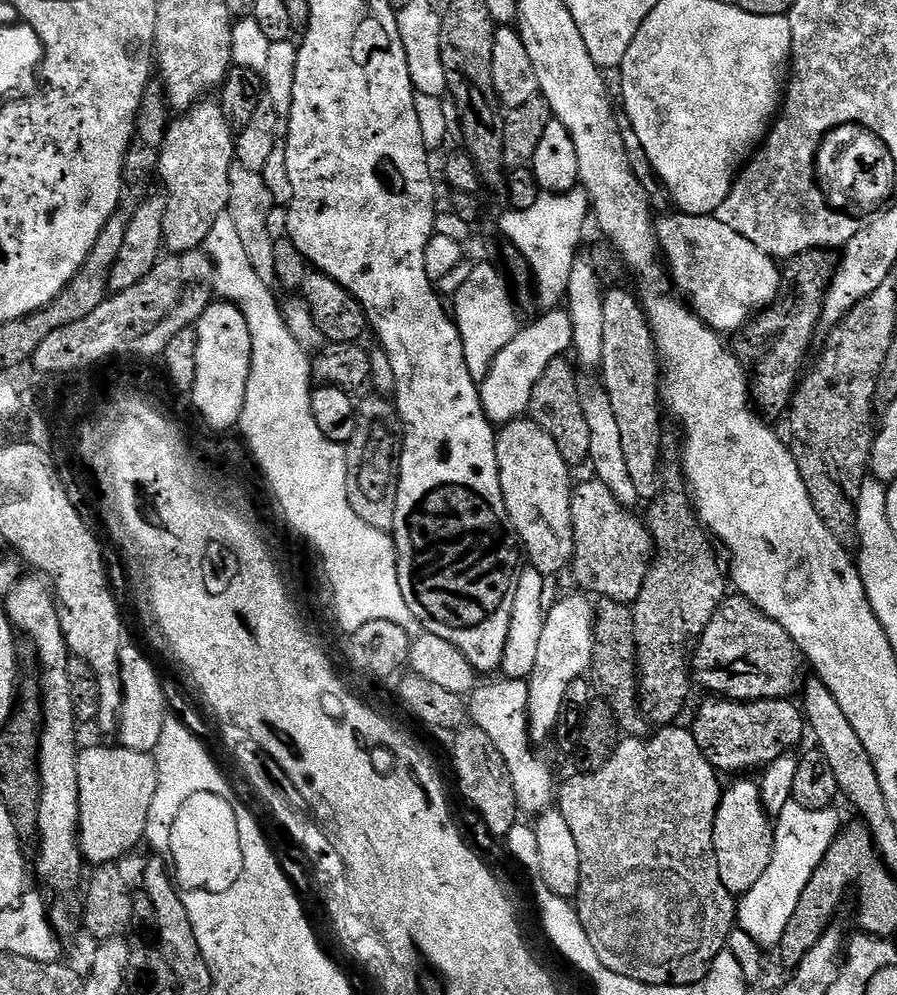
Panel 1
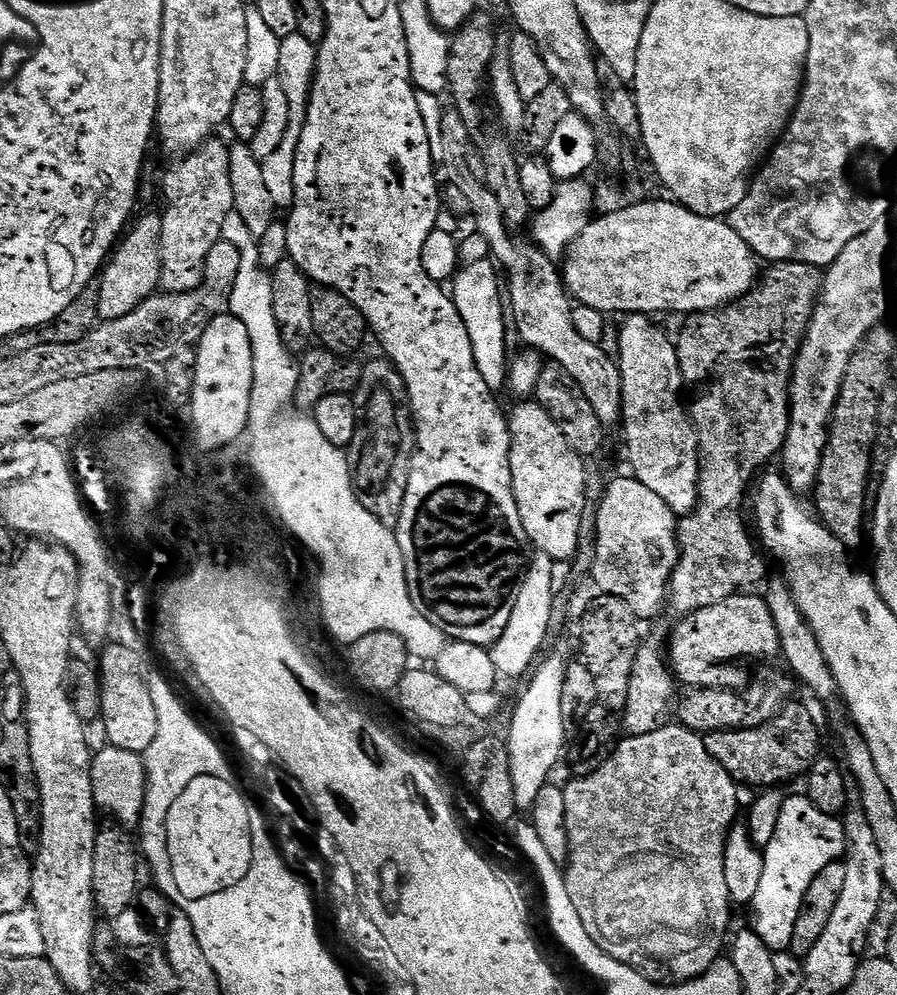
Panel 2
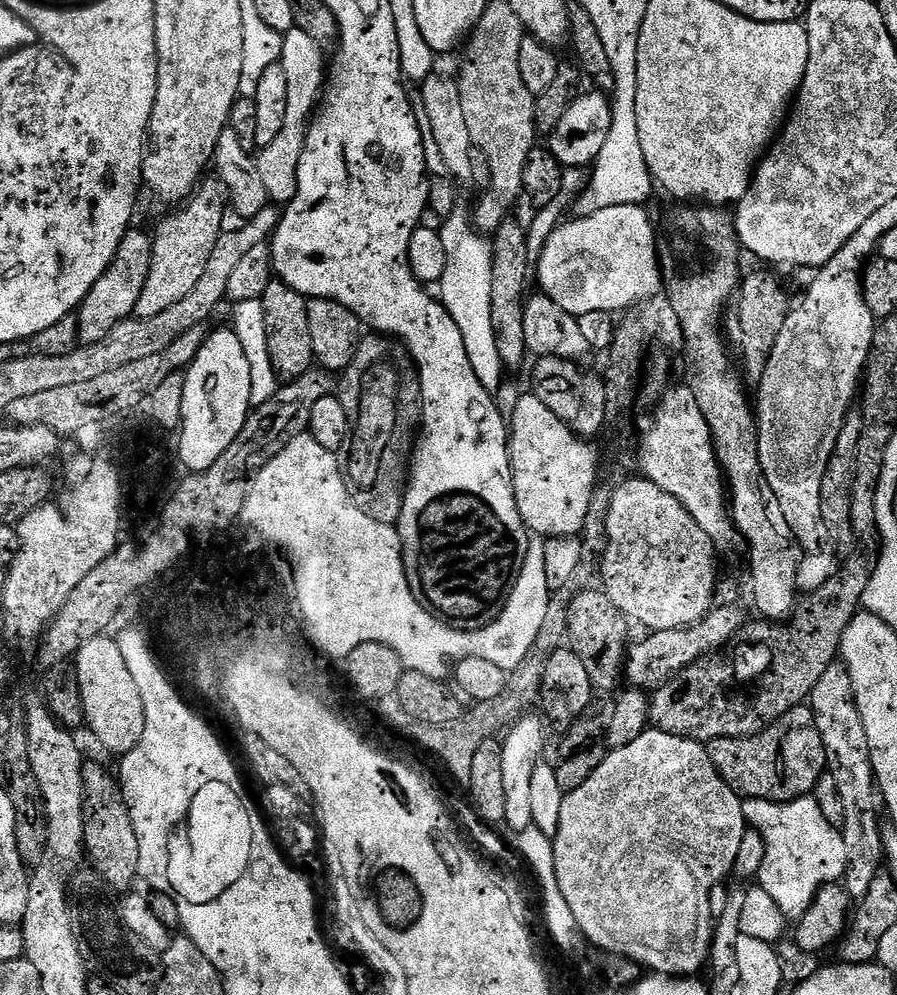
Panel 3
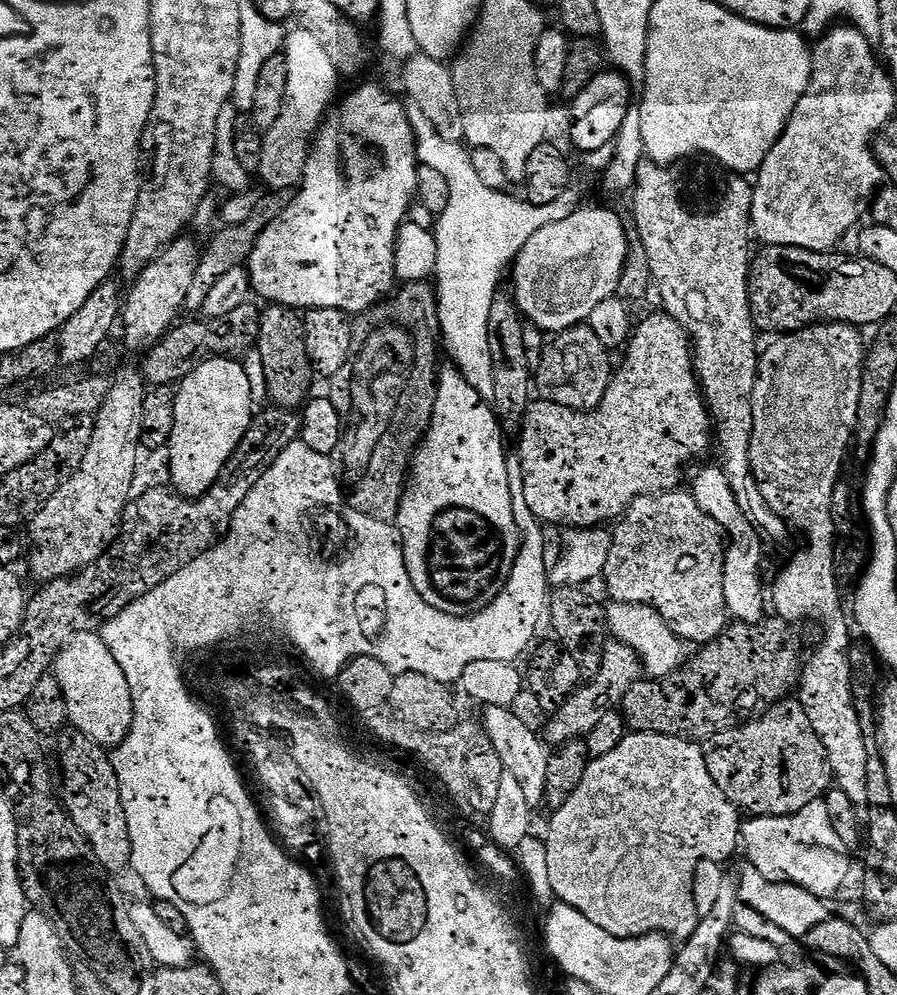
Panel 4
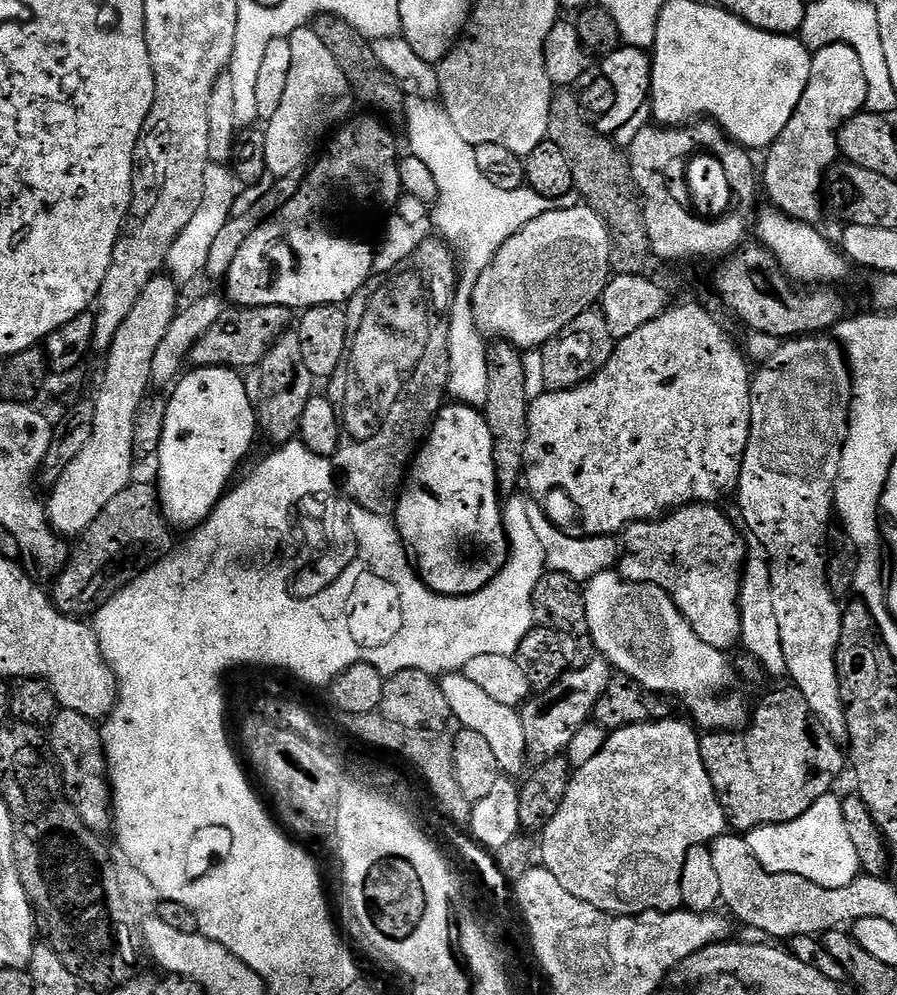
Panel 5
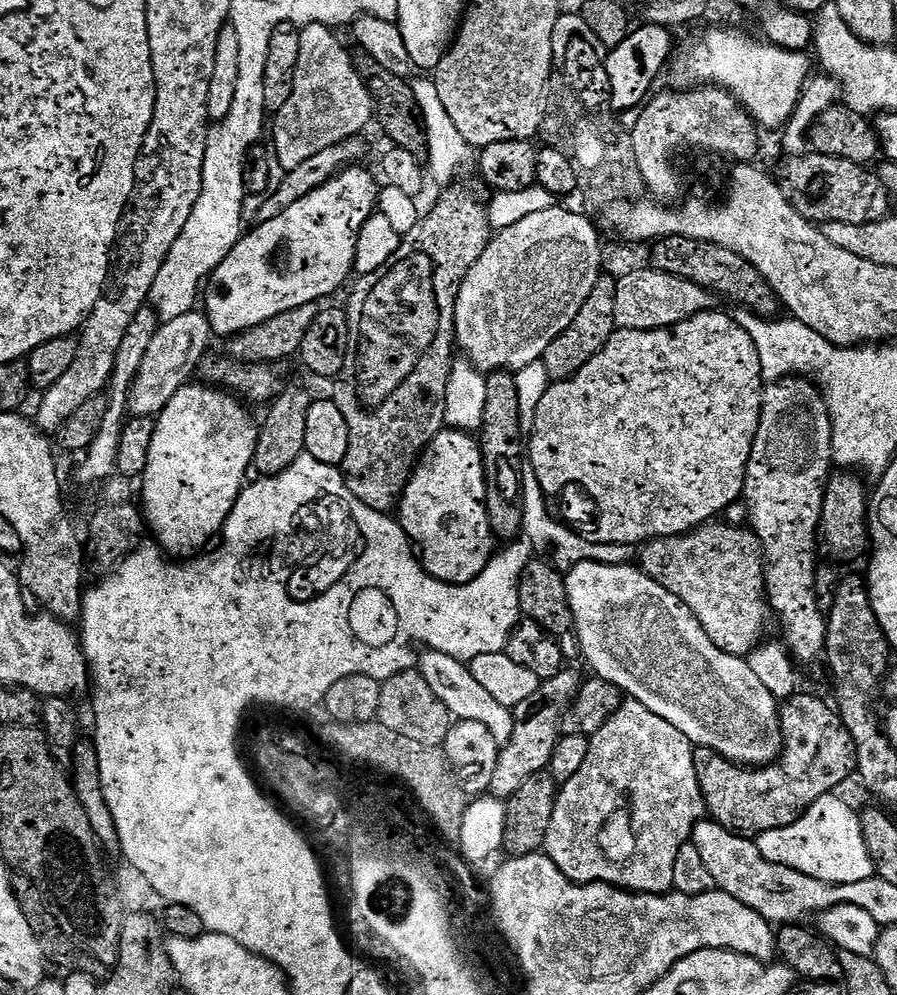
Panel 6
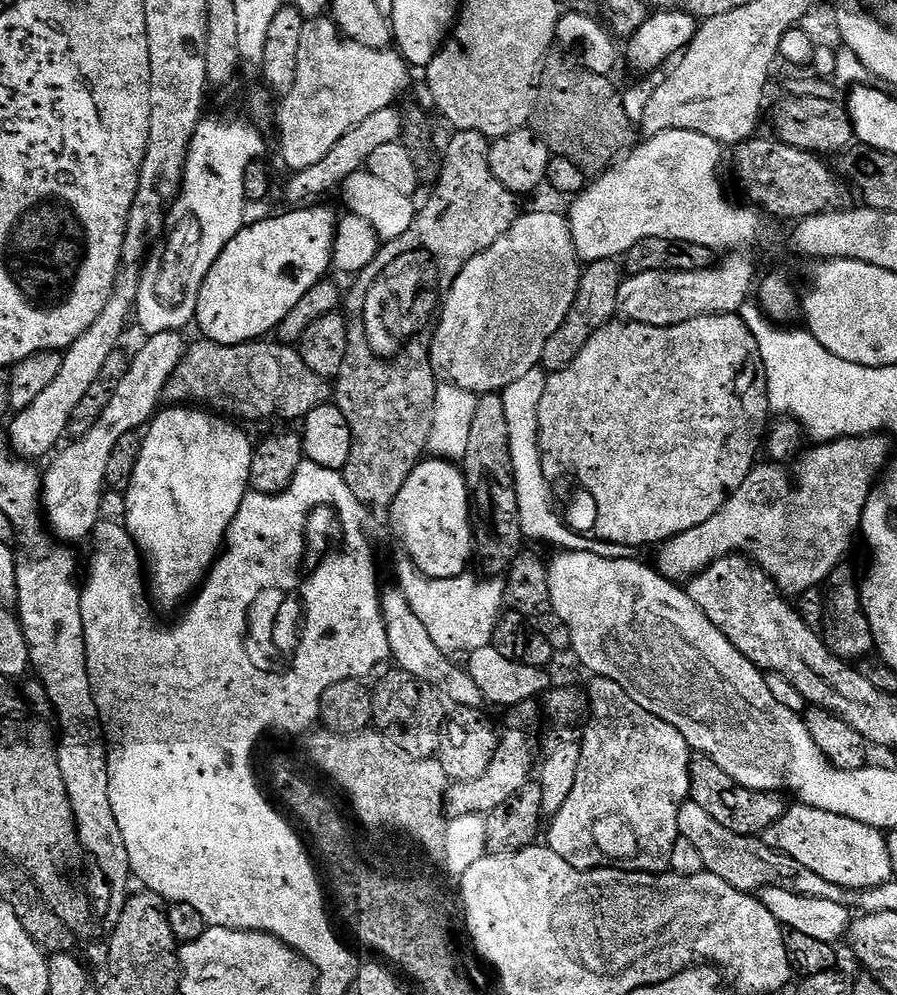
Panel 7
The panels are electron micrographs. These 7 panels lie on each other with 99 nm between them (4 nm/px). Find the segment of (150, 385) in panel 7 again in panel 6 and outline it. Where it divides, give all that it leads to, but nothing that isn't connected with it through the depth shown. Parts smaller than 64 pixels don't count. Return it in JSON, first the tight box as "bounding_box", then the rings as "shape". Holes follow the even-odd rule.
{"bounding_box":[128,310,213,416],"shape":[[[200,310],[182,314],[182,318],[163,321],[142,358],[142,366],[138,366],[138,374],[128,392],[128,412],[132,416],[159,416],[170,398],[174,398],[174,394],[193,379],[209,351],[213,334],[208,317]]]}

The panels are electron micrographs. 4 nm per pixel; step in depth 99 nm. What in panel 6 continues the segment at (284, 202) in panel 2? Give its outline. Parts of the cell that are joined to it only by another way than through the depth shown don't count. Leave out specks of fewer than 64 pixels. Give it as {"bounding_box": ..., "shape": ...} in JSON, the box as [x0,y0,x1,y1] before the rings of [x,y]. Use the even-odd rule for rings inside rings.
{"bounding_box":[270,24,374,172],"shape":[[[306,24],[300,28],[300,45],[298,46],[298,66],[294,70],[294,86],[290,90],[290,98],[286,101],[286,106],[282,106],[282,110],[275,113],[274,120],[276,125],[271,125],[270,136],[272,132],[271,147],[274,149],[276,163],[284,172],[292,172],[298,166],[302,166],[302,162],[307,162],[309,158],[314,158],[314,154],[319,154],[322,150],[327,150],[329,146],[334,146],[338,142],[342,142],[351,136],[360,136],[363,128],[373,123],[374,109],[372,106],[372,95],[368,93],[368,85],[363,78],[360,77],[360,70],[356,66],[353,53],[348,53],[346,49],[340,45],[340,40],[336,37],[337,33],[329,28],[327,24]]]}

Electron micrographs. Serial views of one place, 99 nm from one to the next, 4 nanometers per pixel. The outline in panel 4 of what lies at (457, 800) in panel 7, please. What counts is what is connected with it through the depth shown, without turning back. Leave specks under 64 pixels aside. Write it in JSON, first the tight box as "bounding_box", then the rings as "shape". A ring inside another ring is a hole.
{"bounding_box":[542,638,641,746],"shape":[[[609,638],[604,647],[604,657],[598,674],[577,688],[575,694],[568,698],[558,711],[547,717],[548,725],[545,726],[544,732],[542,728],[543,739],[552,746],[584,740],[590,734],[590,730],[598,726],[598,721],[604,715],[617,711],[623,705],[626,694],[630,694],[634,682],[641,679],[640,655],[630,646],[626,646],[626,642]]]}

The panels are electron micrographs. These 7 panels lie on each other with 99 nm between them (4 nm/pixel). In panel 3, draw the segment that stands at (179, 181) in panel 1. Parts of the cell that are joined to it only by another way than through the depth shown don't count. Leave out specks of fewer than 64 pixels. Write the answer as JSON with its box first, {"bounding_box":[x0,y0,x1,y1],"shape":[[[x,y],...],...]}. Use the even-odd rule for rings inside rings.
{"bounding_box":[134,176,229,319],"shape":[[[210,176],[203,179],[192,195],[179,207],[169,211],[172,213],[157,226],[152,236],[150,274],[146,278],[146,286],[142,286],[142,296],[138,298],[138,306],[134,313],[135,319],[154,318],[154,314],[162,314],[162,310],[170,310],[174,302],[182,302],[182,298],[189,296],[200,285],[202,274],[206,274],[206,262],[210,262],[210,253],[214,250],[214,242],[218,242],[222,232],[222,216],[228,207],[229,197],[223,183],[217,177]]]}

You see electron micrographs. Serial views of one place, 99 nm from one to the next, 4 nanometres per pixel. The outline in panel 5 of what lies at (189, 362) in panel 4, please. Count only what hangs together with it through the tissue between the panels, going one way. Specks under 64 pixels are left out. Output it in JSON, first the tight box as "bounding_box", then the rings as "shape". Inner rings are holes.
{"bounding_box":[190,306,293,369],"shape":[[[286,306],[233,307],[225,311],[219,322],[210,327],[210,330],[194,345],[190,357],[191,363],[198,368],[255,369],[264,361],[266,354],[278,340],[290,331],[293,324],[293,309]]]}

